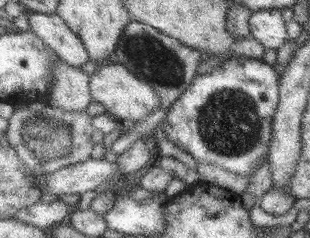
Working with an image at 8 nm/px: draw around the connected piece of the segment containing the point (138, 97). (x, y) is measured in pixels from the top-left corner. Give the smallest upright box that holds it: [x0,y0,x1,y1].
[87,63,160,123]

